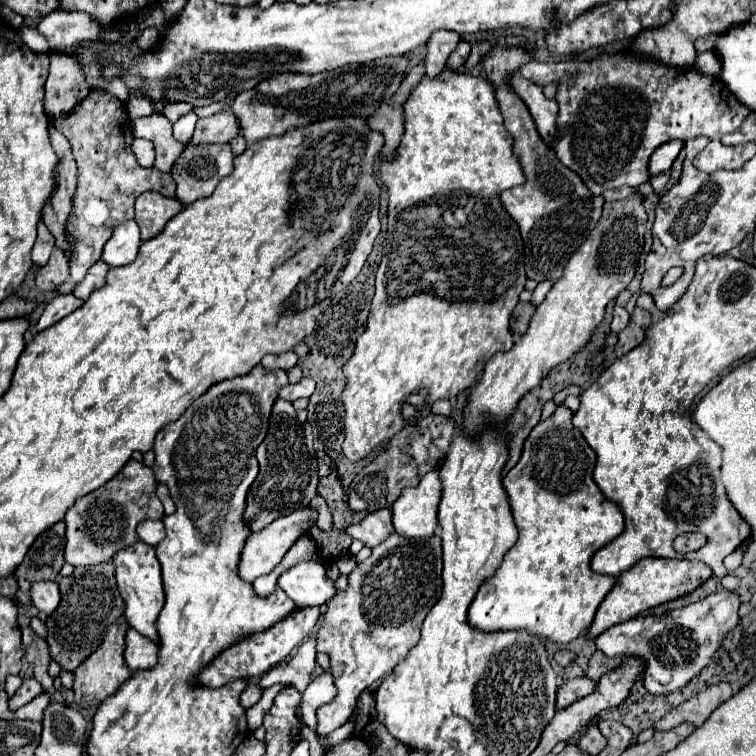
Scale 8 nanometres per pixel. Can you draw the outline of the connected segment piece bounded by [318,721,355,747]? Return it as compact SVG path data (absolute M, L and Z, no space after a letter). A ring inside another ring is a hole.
M348 721L346 724L344 724L342 727L334 730L328 737L326 737L326 741L320 741L320 744L323 747L326 747L326 745L334 746L338 743L341 743L342 741L346 740L347 738L352 735L354 730L355 722L354 721Z

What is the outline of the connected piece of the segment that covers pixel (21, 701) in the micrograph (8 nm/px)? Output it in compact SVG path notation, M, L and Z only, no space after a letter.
M26 677L24 683L22 683L22 687L20 687L12 697L10 697L10 709L16 711L18 707L30 703L30 701L32 701L36 695L40 695L42 691L44 691L42 685L40 685L34 677Z

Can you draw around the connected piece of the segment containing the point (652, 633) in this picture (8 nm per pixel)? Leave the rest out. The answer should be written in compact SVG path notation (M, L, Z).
M718 591L692 605L672 609L664 615L636 617L610 627L594 643L606 657L636 657L644 661L642 681L648 693L666 695L686 687L700 671L712 663L722 641L738 625L740 599L732 591Z

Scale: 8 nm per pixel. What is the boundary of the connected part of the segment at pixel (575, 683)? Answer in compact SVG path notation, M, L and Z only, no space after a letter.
M576 677L564 681L564 685L558 687L558 699L556 699L556 709L566 709L568 705L576 703L578 699L590 695L596 689L596 683L590 681L588 677Z

